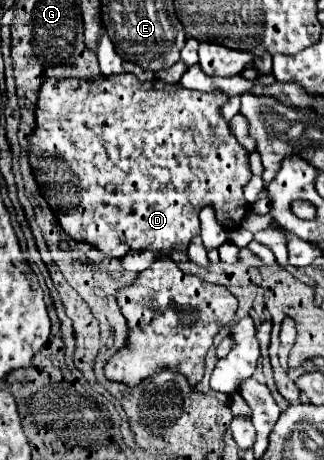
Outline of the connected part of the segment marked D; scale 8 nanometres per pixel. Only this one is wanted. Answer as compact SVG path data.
M120 73L120 75L116 75L116 77L98 77L98 79L88 79L88 81L84 81L84 79L52 79L52 77L44 79L44 83L42 83L42 87L40 87L40 93L38 93L36 133L30 137L30 165L32 165L32 171L34 171L34 175L36 175L36 181L38 181L38 185L40 185L40 191L42 191L42 195L44 195L44 199L46 199L48 205L58 213L58 221L60 221L62 229L66 231L66 235L70 235L70 237L76 239L76 241L86 241L86 243L90 243L90 245L102 249L104 253L108 253L108 255L112 255L112 257L124 257L124 255L130 253L130 251L144 251L144 249L156 249L156 251L164 251L166 255L170 255L170 249L186 249L188 243L192 241L192 237L200 235L198 213L200 213L200 209L206 207L206 205L212 205L212 207L216 209L216 217L218 217L218 221L222 223L224 229L238 229L238 227L240 227L240 221L244 219L244 215L246 215L248 209L250 209L248 203L246 203L246 199L244 199L244 195L242 195L242 189L244 189L244 185L252 179L252 171L250 171L250 165L248 165L248 153L244 151L244 147L240 147L240 143L236 143L236 137L228 131L228 123L226 123L226 121L222 119L222 115L220 115L220 107L226 103L226 99L228 99L228 97L226 97L224 93L220 93L220 91L210 91L210 93L190 91L190 89L184 89L182 85L168 85L168 83L162 83L162 81L156 81L156 83L154 83L154 81L146 81L146 83L142 83L142 81L138 81L136 75L128 75L128 73Z

